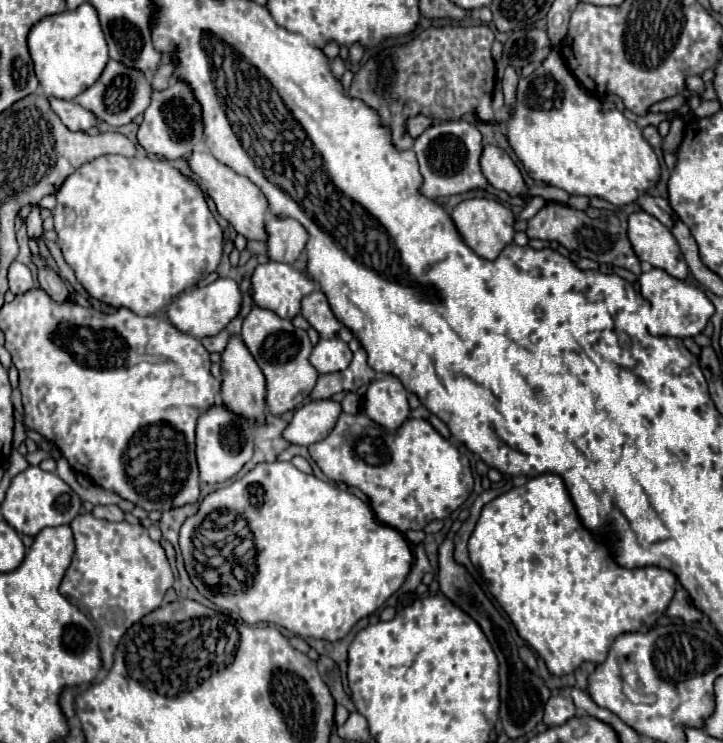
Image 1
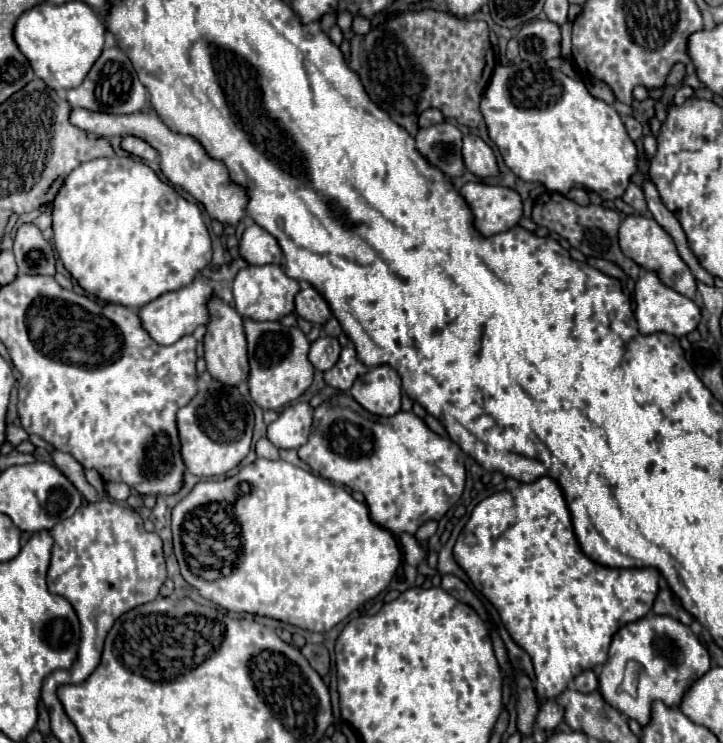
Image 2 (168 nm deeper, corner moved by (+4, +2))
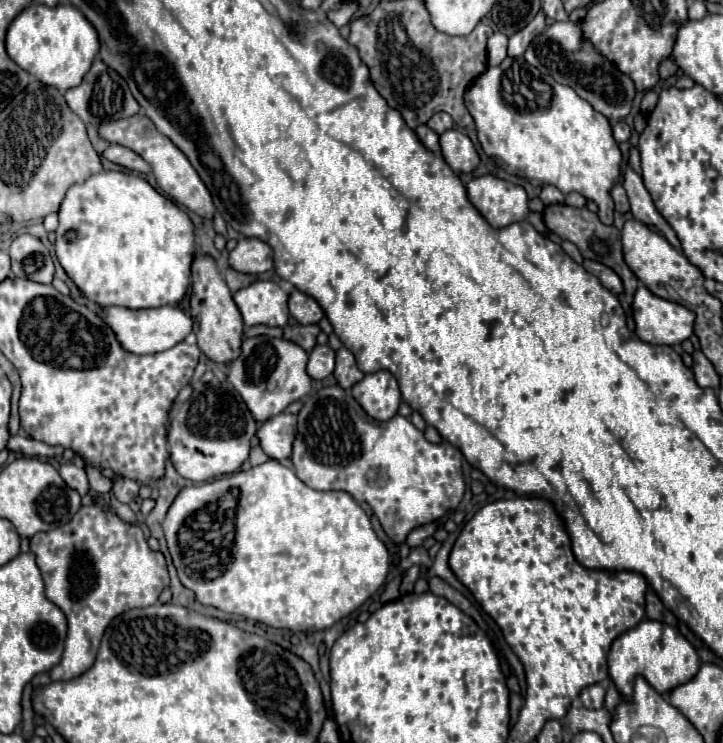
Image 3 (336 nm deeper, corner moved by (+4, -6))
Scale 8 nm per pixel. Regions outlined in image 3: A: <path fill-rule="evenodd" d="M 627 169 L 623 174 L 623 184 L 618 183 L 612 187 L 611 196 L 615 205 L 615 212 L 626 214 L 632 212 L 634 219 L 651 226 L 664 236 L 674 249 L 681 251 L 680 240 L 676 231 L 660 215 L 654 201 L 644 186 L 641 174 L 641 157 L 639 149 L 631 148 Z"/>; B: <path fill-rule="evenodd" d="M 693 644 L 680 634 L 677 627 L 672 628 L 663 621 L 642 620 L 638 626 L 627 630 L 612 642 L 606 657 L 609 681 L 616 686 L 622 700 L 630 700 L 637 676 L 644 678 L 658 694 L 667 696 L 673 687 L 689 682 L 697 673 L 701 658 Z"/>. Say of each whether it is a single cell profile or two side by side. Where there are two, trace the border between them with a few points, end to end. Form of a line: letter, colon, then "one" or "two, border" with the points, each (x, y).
A: two, border (623, 184), (622, 187), (625, 190), (631, 210)
B: one

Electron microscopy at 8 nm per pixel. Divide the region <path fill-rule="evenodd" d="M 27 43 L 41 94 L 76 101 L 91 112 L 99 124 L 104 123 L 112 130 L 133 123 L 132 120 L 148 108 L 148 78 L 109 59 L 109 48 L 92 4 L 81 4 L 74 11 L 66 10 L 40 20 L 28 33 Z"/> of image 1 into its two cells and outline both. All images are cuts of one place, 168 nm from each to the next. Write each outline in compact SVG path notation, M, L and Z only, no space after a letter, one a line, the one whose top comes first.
M81 4L74 11L40 20L28 33L27 43L40 92L47 97L75 101L84 89L96 83L109 61L109 48L92 4Z
M109 59L96 83L76 96L75 101L91 112L99 124L104 123L114 130L119 126L133 123L136 116L143 114L150 100L150 84L142 72L124 67L117 60Z

